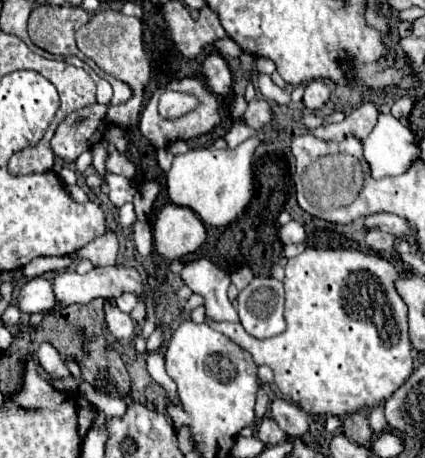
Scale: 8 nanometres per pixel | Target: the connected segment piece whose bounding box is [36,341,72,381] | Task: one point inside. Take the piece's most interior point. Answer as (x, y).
(47, 355)

